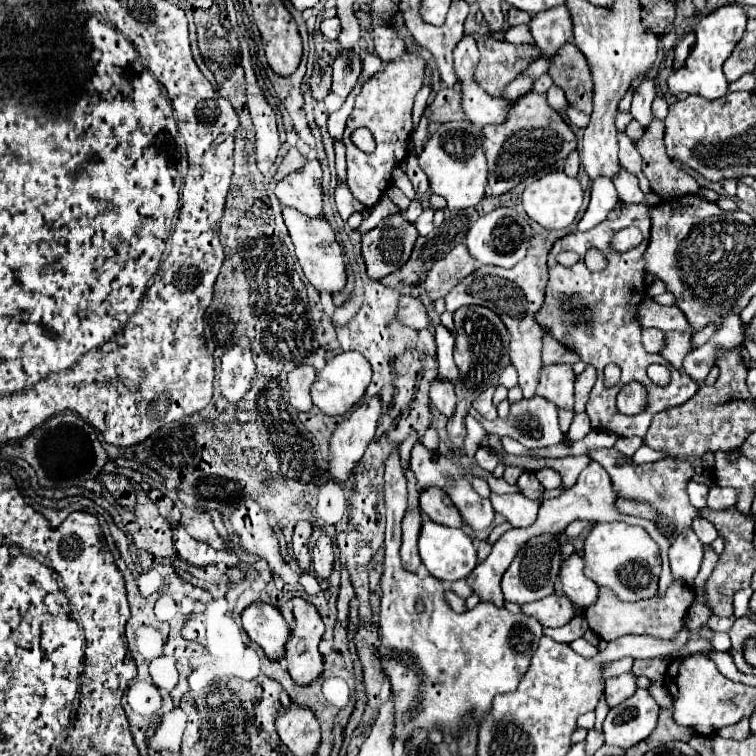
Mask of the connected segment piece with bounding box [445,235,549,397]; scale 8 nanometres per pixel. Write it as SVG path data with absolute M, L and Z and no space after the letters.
M541 235L531 237L529 249L523 261L519 261L511 269L495 267L495 265L481 265L475 269L467 279L463 279L459 285L455 285L449 295L445 297L447 311L455 313L463 305L483 305L495 311L501 321L505 323L507 331L511 333L511 365L519 373L519 385L523 389L523 397L533 397L535 387L539 383L539 373L541 373L541 339L547 333L537 321L535 313L541 309L543 299L545 299L545 285L547 285L549 273L547 273L547 245Z

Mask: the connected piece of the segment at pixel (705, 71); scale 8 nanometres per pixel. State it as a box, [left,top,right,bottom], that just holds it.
[667,3,747,99]

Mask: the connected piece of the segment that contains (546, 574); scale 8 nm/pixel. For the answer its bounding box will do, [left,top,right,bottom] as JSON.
[501,535,561,605]

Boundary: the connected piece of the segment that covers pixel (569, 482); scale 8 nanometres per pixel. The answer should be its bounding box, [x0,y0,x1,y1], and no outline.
[499,455,591,500]

